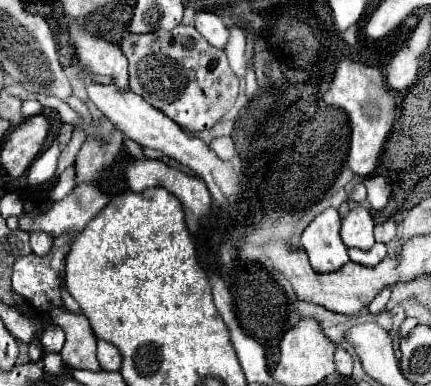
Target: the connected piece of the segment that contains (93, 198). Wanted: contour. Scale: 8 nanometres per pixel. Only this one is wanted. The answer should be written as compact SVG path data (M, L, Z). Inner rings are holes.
M78 186L64 200L56 202L48 212L37 218L19 215L18 228L24 232L48 232L52 236L60 236L68 230L80 232L92 216L108 204L108 200L110 198L94 186Z

